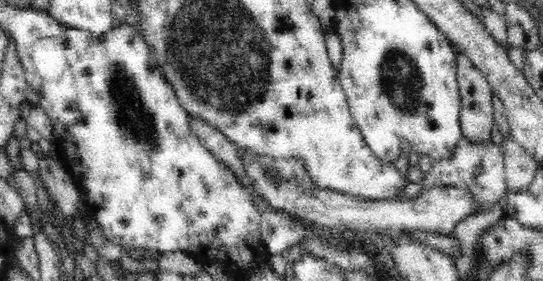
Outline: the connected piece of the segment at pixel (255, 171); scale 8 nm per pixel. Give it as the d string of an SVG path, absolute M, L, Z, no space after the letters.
M241 153L242 161L246 165L248 177L254 181L254 187L258 192L268 199L273 210L296 215L308 219L316 224L322 224L330 228L338 229L340 232L352 233L364 229L418 229L434 233L449 233L456 228L457 224L464 222L469 216L478 212L474 193L468 189L454 185L434 185L424 188L418 196L402 200L366 201L352 198L330 189L310 190L304 196L294 185L286 185L281 182L275 188L271 184L265 169L257 162L252 161L246 154Z

